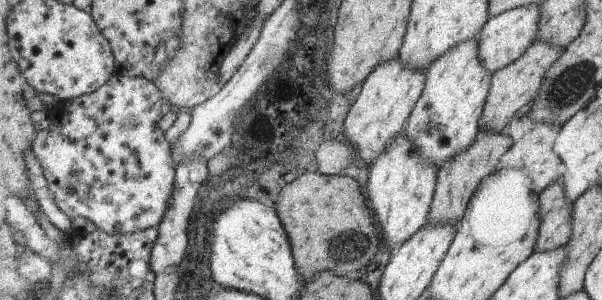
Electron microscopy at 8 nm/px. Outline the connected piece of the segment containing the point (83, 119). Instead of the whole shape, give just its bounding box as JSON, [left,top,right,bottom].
[47,73,177,235]

